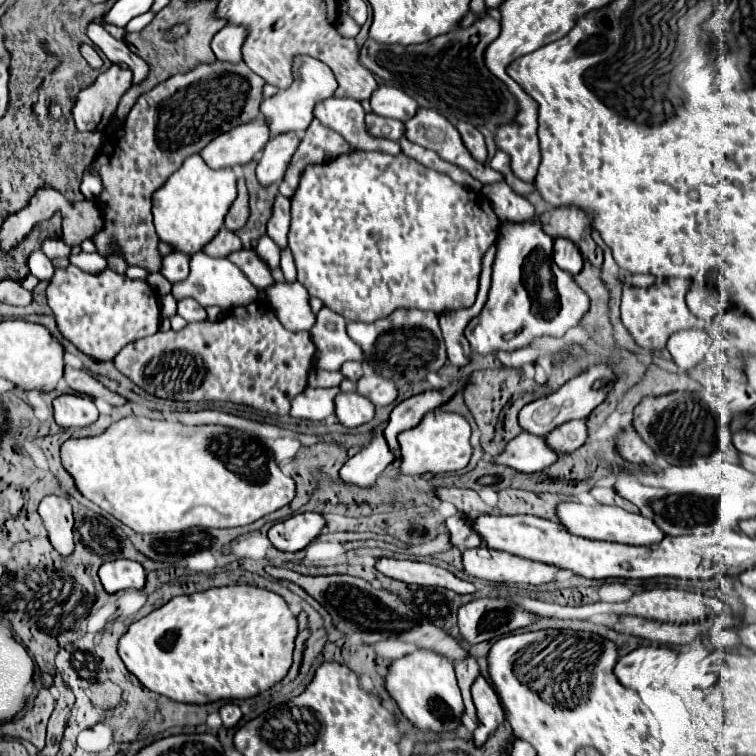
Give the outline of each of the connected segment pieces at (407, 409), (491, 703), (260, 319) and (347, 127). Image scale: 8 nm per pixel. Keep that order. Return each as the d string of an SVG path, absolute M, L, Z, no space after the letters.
M464 382L460 384L454 384L450 388L444 388L442 392L434 390L434 392L424 392L424 394L416 394L404 402L400 402L392 414L390 414L390 420L388 420L388 426L384 428L384 438L388 442L388 448L392 450L394 454L394 464L400 464L400 446L398 446L398 440L396 436L402 432L402 430L408 430L408 428L414 428L426 412L434 410L436 406L440 406L442 402L450 400L452 394L456 390L462 388Z
M478 676L472 684L472 698L478 710L478 728L474 730L474 742L482 746L486 738L504 722L504 710L494 694L492 686L486 682L484 676Z
M252 302L248 306L232 308L224 318L216 322L194 322L178 332L158 330L148 338L130 342L114 358L114 364L124 376L128 376L142 390L160 398L170 398L180 402L224 400L234 404L248 404L268 414L286 416L290 412L292 398L300 394L308 384L308 374L314 366L314 354L316 346L310 340L308 332L284 330L276 314L270 308L266 308L266 304Z
M326 98L316 104L314 118L324 126L342 134L342 138L358 150L380 150L386 154L400 154L400 144L386 138L372 138L364 124L364 108L352 98Z

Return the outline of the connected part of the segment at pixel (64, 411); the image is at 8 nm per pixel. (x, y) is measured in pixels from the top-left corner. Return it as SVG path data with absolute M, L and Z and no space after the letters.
M62 394L54 400L54 418L62 428L84 428L98 420L98 410L90 398Z

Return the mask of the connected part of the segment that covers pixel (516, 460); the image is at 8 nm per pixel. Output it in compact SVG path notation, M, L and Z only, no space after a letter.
M526 432L518 434L512 442L508 442L508 446L504 448L504 454L490 458L492 464L510 466L518 472L542 472L556 460L558 456L546 446L544 438L538 438Z

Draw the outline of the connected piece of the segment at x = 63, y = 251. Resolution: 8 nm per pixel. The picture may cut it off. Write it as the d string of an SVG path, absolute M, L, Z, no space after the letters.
M46 240L44 246L42 246L42 252L50 258L50 260L55 258L68 258L72 248L68 244L64 244L62 240Z

